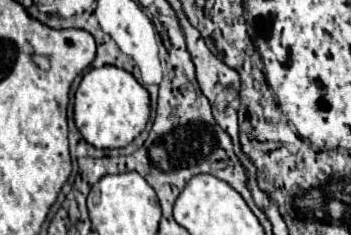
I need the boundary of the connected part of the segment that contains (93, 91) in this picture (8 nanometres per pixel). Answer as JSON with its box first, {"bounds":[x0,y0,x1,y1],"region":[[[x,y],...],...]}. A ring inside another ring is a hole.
{"bounds":[73,67,149,149],"region":[[[99,67],[89,69],[77,91],[73,105],[73,119],[83,135],[83,139],[97,149],[117,149],[129,145],[149,121],[149,93],[135,81],[135,77],[119,67]]]}

